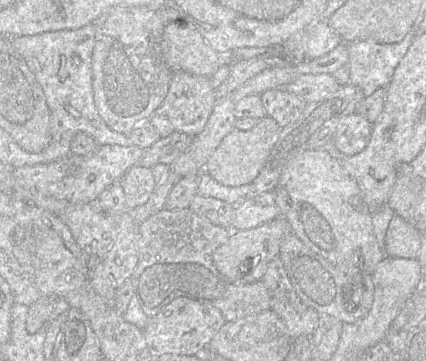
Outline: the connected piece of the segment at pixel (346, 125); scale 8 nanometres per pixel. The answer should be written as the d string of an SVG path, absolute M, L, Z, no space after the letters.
M357 112L351 113L339 122L332 142L345 157L360 153L369 143L372 125Z

